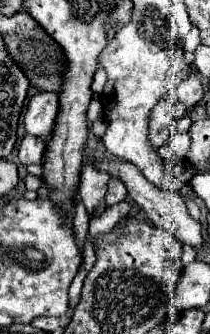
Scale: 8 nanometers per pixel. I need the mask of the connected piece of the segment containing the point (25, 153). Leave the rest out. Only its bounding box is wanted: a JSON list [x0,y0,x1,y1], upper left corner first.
[18,135,46,165]

